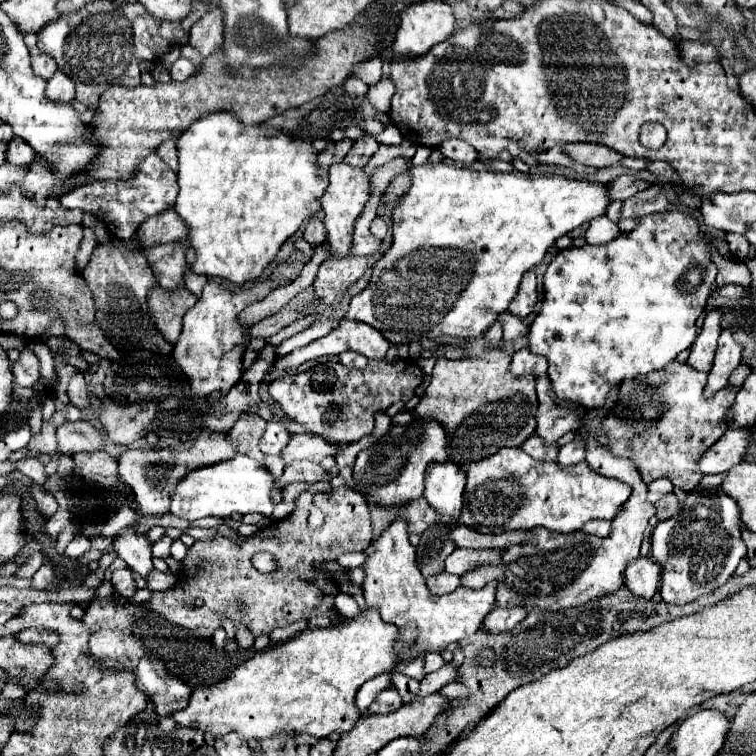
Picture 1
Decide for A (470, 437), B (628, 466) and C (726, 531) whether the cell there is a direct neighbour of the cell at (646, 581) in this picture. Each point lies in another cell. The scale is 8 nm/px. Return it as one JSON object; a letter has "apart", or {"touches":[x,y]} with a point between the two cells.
{"A":"apart","B":{"touches":[626,567]},"C":{"touches":[660,569]}}

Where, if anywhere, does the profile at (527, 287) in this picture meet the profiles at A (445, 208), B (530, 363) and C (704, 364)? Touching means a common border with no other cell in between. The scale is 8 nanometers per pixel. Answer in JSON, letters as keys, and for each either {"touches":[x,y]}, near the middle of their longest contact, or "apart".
{"A":{"touches":[518,287]},"B":"apart","C":"apart"}

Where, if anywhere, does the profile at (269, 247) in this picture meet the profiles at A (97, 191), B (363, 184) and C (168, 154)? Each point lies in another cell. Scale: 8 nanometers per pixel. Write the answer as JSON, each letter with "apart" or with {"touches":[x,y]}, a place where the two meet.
{"A":{"touches":[177,188]},"B":{"touches":[324,192]},"C":{"touches":[176,155]}}

